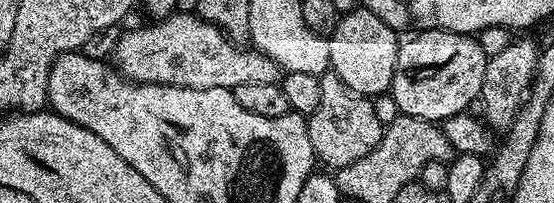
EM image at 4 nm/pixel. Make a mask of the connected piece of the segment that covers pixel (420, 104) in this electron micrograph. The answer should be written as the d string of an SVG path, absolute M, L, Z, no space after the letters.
M429 30L428 32L420 31L412 40L404 39L399 46L399 53L397 54L397 70L393 74L393 82L391 83L391 90L389 95L395 100L398 111L404 116L411 116L417 120L430 120L432 122L442 122L448 120L450 116L456 116L459 112L466 112L472 106L471 103L476 103L479 100L479 91L481 90L481 82L485 78L485 66L487 65L489 56L488 53L483 53L483 48L478 44L474 35L466 32L446 32L445 30Z

